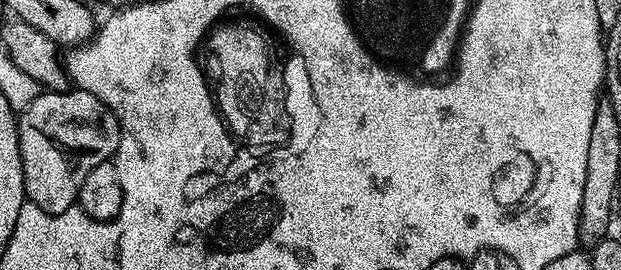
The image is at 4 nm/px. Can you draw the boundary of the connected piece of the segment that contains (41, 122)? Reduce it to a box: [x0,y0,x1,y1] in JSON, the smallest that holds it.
[18,90,120,214]

